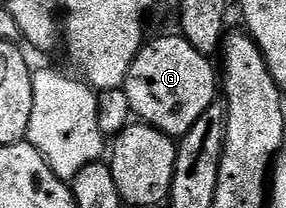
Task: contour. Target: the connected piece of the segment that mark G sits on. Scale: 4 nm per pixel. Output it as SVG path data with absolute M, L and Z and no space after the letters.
M157 37L152 41L153 38L141 46L137 58L131 63L123 86L123 97L131 103L133 117L138 122L155 127L169 137L180 139L187 135L187 131L191 131L191 127L195 127L195 123L199 123L203 111L207 111L207 107L211 107L218 100L219 69L209 62L212 60L206 54L195 51L195 47L191 47L185 37Z

